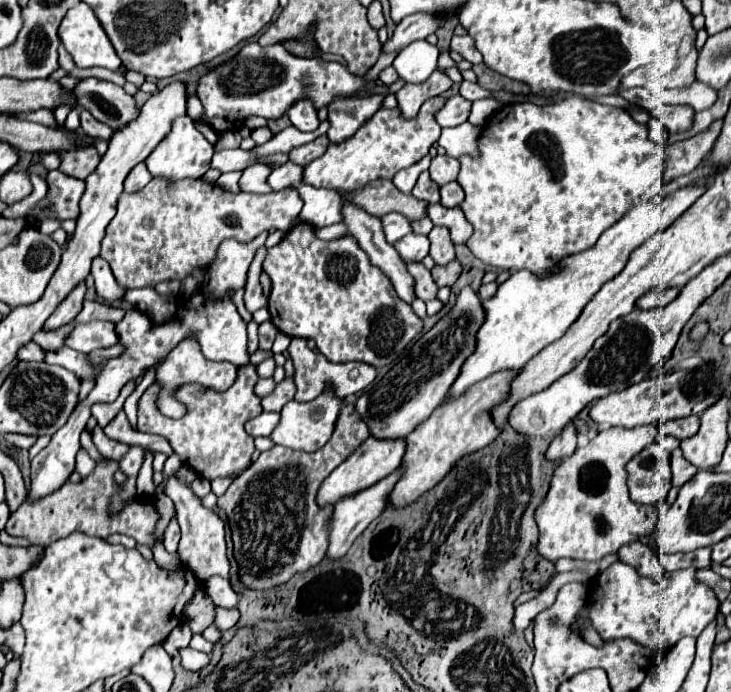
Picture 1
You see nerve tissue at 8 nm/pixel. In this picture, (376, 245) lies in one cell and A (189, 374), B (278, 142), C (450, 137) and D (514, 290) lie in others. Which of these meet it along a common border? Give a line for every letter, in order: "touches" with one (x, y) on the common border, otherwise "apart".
A: apart
B: apart
C: apart
D: apart

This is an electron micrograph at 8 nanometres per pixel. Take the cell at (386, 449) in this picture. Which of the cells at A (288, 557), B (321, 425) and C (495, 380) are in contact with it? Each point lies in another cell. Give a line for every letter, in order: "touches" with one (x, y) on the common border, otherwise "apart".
A: touches (331, 473)
B: apart
C: touches (405, 452)

